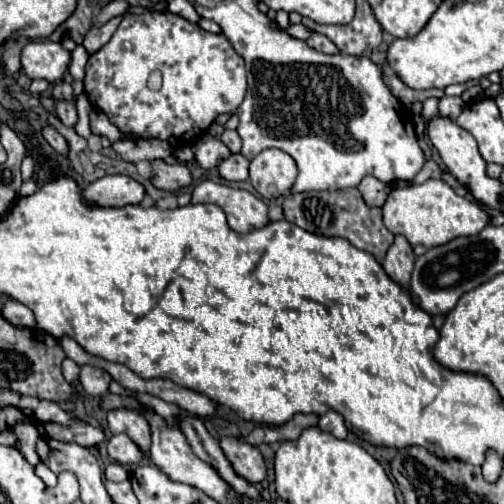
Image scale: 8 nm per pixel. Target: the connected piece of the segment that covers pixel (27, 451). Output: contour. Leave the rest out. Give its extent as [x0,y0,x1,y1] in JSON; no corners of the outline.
[13,423,41,465]

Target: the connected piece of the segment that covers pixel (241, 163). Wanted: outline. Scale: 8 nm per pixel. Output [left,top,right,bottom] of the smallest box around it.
[219,155,249,181]

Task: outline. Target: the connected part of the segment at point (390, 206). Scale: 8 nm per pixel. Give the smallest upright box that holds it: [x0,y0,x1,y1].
[383,179,491,249]

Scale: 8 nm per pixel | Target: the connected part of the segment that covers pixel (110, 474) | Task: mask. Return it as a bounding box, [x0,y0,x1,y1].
[105,463,129,481]

